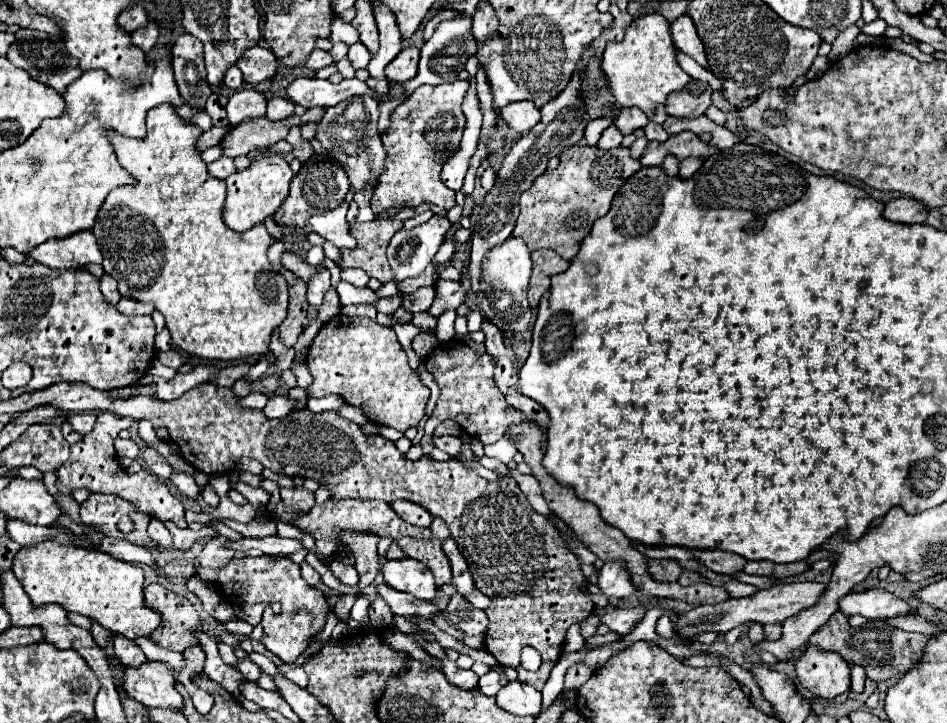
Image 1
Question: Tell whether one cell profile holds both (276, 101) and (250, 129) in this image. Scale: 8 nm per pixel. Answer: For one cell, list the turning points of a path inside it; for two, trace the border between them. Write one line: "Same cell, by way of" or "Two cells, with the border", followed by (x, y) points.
Two cells, with the border (265, 117), (267, 118), (267, 120), (278, 122), (279, 120), (289, 119), (296, 113)

